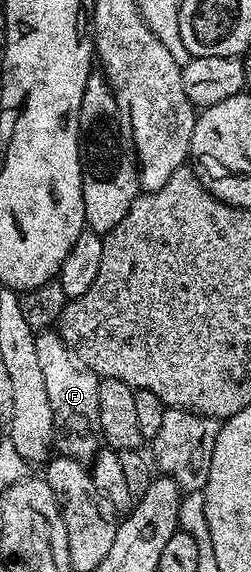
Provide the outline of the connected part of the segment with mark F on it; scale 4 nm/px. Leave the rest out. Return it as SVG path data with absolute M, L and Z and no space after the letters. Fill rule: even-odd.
M46 329L37 333L34 353L38 356L39 367L42 368L42 381L46 384L46 397L50 399L50 412L54 414L55 449L63 457L76 458L85 464L91 463L98 449L98 438L93 428L100 425L98 420L100 379L94 371L87 370L76 361L72 351L60 339L55 329ZM91 426L94 435L92 435Z

